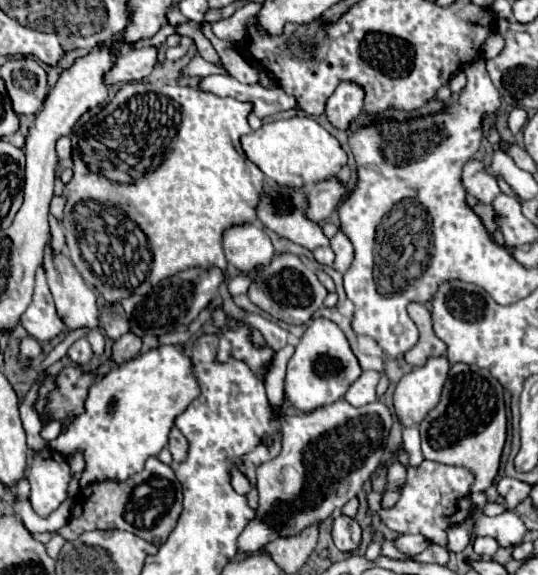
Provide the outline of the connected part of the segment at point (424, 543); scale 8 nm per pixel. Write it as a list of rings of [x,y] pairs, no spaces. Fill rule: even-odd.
[[[402,535],[402,537],[396,539],[396,545],[400,547],[400,551],[404,551],[408,555],[414,555],[414,553],[424,551],[430,545],[430,541],[424,535],[420,539],[408,539],[408,535]]]

